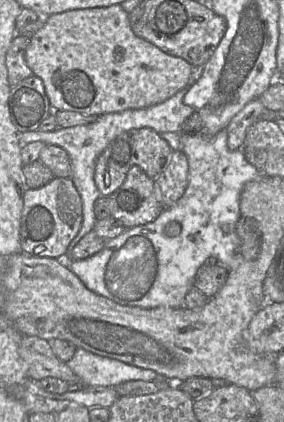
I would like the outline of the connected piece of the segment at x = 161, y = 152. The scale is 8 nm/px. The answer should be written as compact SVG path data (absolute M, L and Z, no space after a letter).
M151 128L131 129L121 133L109 142L109 144L96 159L94 181L100 195L110 196L114 191L116 191L125 181L128 170L134 165L139 166L148 177L152 178L153 180L156 179L156 177L159 176L159 174L169 163L172 153L173 150L167 141Z

